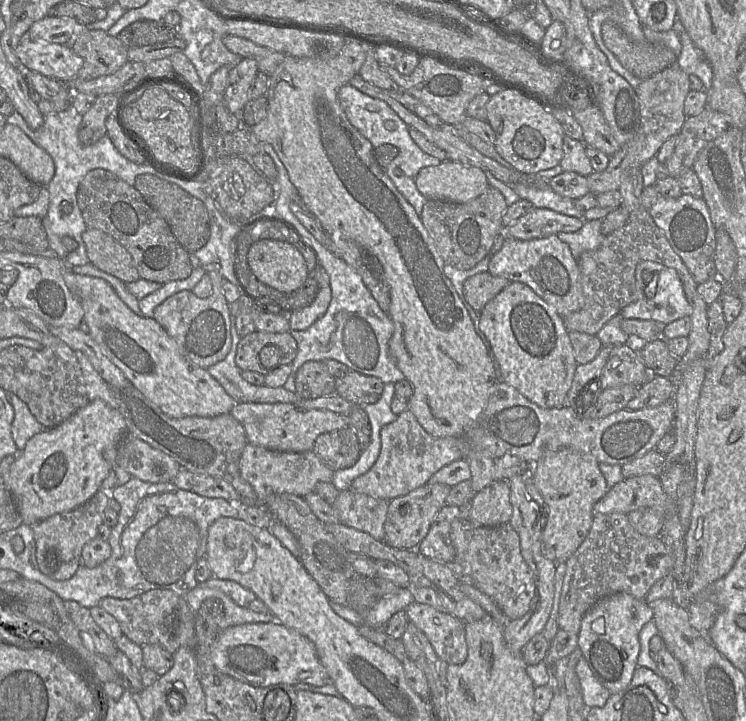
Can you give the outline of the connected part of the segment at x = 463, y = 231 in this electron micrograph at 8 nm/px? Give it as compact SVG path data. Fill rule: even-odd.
M489 186L480 196L466 203L428 199L420 220L444 263L458 270L470 270L488 255L496 236L504 229L502 216L507 207L502 193Z

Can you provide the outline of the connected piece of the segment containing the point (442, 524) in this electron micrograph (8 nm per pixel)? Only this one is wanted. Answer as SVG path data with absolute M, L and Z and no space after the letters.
M444 505L436 515L427 535L420 542L417 551L439 563L452 565L455 548L450 539L451 524L460 519L460 508Z

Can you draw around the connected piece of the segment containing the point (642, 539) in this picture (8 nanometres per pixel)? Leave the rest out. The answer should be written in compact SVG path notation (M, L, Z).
M609 513L594 515L587 537L566 565L557 621L559 629L578 634L584 615L599 600L620 592L645 599L659 579L673 574L674 559L660 536L642 535L631 525L627 514Z

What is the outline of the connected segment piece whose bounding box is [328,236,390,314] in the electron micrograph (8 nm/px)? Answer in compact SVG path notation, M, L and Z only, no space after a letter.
M328 236L328 247L362 277L381 310L388 314L390 289L378 258L368 249L341 236Z

